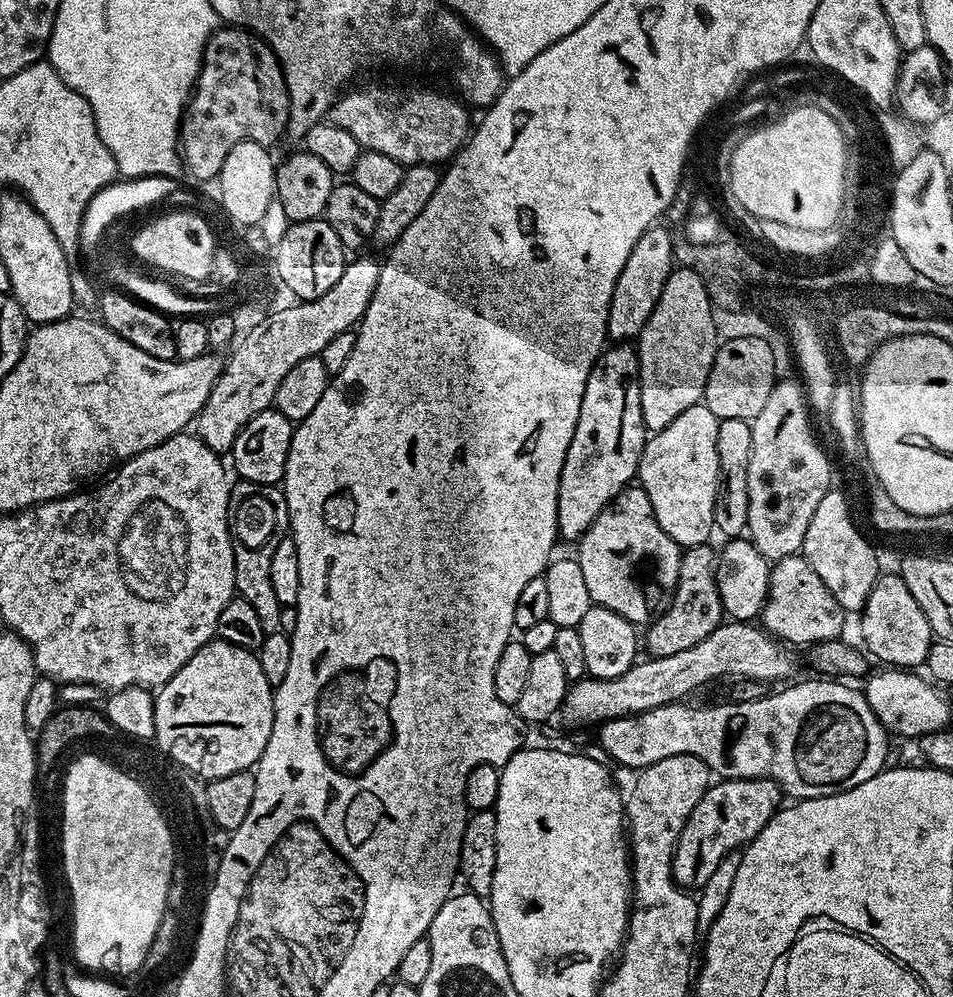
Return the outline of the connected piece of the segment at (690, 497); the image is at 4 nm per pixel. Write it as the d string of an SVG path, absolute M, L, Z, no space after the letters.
M703 404L690 406L690 410L682 410L670 426L666 426L661 432L651 433L644 441L642 458L640 459L640 471L638 473L639 487L650 498L650 506L654 510L654 518L658 518L658 526L674 538L681 549L696 547L699 544L709 543L713 535L716 519L716 494L720 486L720 467L718 466L718 426L720 419Z

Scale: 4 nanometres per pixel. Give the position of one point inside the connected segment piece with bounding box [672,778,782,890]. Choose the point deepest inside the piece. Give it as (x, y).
(730, 814)

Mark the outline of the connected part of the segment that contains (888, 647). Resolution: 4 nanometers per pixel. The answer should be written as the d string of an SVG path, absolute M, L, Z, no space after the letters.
M884 574L877 579L858 619L860 636L865 644L863 647L873 661L881 660L884 663L881 665L901 670L919 669L919 664L921 667L927 661L928 651L934 643L932 627L926 614L922 614L922 606L918 606L914 594L910 594L906 582L899 574Z

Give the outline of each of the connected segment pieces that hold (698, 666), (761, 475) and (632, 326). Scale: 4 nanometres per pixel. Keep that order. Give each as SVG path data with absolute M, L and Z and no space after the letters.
M723 622L712 634L703 638L697 645L687 647L669 657L641 659L633 664L626 674L618 678L577 680L569 687L562 717L568 724L593 724L599 726L605 720L617 720L622 716L637 716L658 706L674 704L688 698L691 692L699 690L703 684L718 680L722 676L745 680L787 681L796 668L792 657L793 649L785 646L775 636L764 631L763 627L752 622Z
M791 378L777 379L766 406L750 422L750 514L746 532L769 562L795 556L803 549L810 518L833 487L832 464L812 433L811 419L801 381Z
M660 227L647 228L642 238L634 242L634 250L630 250L630 258L626 258L626 266L622 266L622 274L618 274L618 282L614 286L608 311L609 341L635 341L646 326L650 314L654 314L654 306L658 306L658 298L662 298L662 290L674 270L672 257L674 236L673 233L670 234Z

